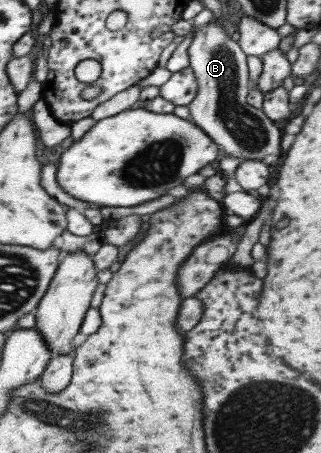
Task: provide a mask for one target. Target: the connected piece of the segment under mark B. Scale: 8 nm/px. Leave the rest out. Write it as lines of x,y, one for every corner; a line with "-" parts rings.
219,19
198,26
186,50
188,66
194,72
198,85
194,99
186,105
192,122
211,138
221,155
240,161
275,155
281,133
262,110
246,103
249,91
246,55
239,44
227,35

